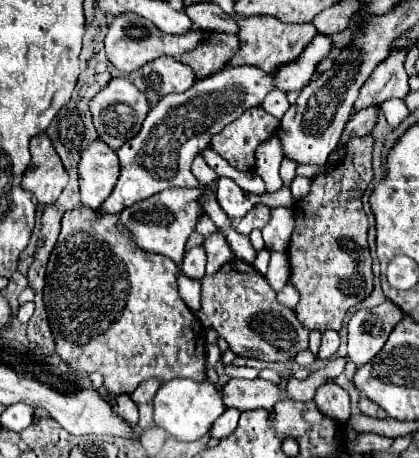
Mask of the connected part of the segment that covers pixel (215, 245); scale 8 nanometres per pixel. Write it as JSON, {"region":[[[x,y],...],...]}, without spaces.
{"region":[[[221,232],[205,238],[205,252],[207,252],[207,274],[215,274],[225,262],[233,258],[233,252]]]}

